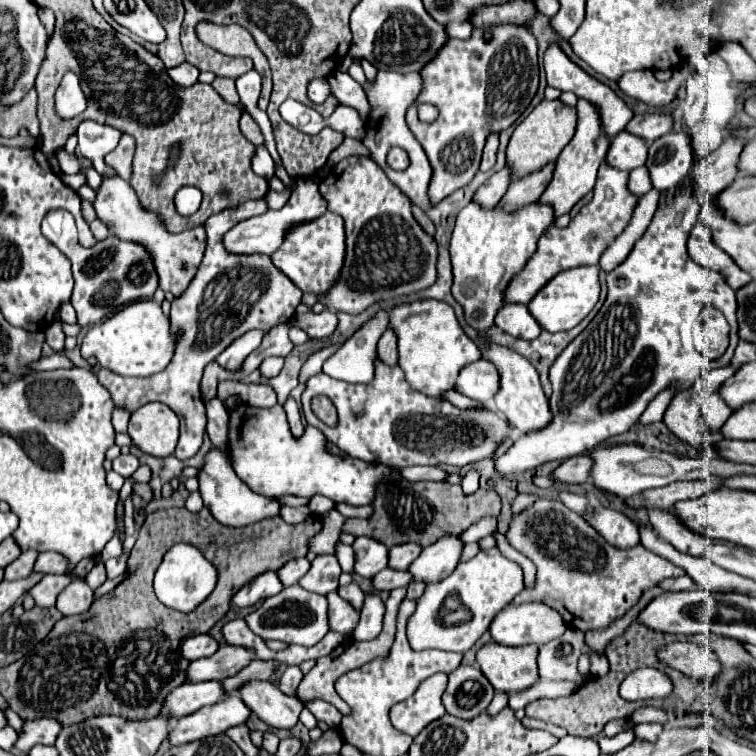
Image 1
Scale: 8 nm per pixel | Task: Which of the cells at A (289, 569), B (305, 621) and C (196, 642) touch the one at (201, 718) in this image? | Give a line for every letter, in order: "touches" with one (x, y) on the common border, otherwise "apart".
A: apart
B: apart
C: apart

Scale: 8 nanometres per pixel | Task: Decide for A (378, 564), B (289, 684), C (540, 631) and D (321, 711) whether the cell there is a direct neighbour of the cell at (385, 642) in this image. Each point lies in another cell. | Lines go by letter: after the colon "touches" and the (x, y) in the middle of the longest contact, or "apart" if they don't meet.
A: apart
B: touches (299, 683)
C: apart
D: touches (327, 702)

